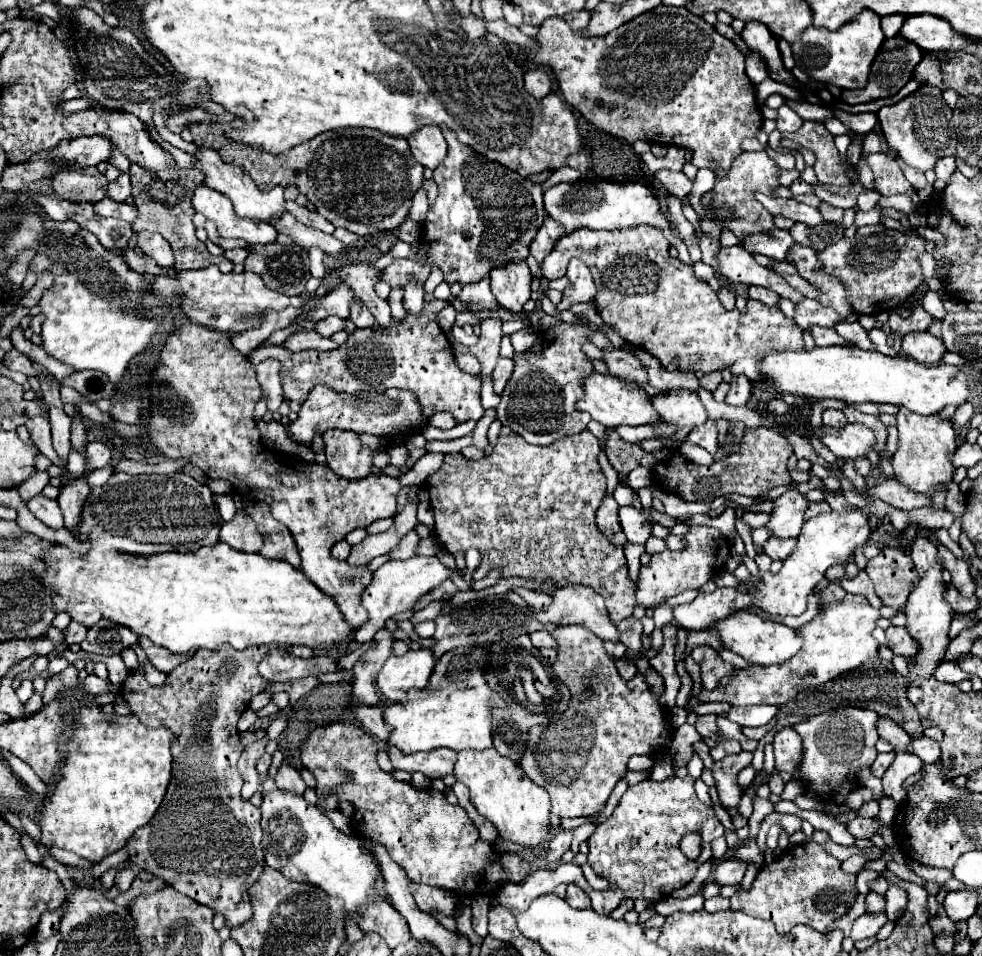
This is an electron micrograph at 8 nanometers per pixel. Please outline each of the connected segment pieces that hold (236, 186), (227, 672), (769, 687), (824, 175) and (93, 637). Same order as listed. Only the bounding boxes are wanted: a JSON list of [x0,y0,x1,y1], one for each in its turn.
[[194,147,286,221],[120,643,288,929],[696,583,878,707],[784,121,852,187],[80,621,138,655]]

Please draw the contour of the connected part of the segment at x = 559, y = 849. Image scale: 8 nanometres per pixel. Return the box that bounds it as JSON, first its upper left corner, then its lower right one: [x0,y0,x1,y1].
[546,829,572,863]

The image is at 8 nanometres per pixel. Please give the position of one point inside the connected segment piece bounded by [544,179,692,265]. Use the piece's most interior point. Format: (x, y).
(600, 205)

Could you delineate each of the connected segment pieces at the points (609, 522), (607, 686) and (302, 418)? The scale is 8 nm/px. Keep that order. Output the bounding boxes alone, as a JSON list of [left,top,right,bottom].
[[596,495,628,545],[520,625,672,817],[288,385,420,445]]

